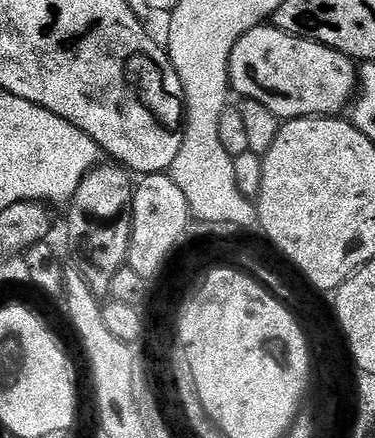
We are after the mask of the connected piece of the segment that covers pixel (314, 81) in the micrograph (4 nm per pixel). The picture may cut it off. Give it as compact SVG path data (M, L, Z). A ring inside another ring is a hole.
M262 24L235 44L229 61L229 85L234 95L259 100L282 120L332 118L350 109L359 85L359 70L352 58L335 48Z

